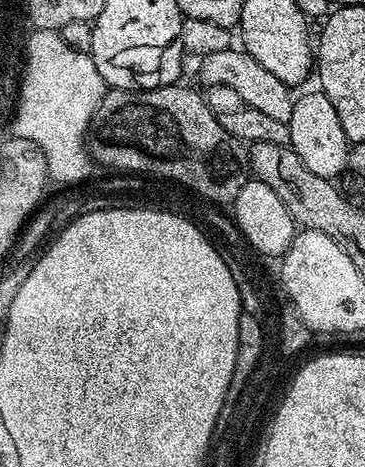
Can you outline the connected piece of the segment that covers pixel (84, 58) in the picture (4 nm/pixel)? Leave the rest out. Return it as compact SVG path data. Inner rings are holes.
M34 29L27 40L31 58L18 131L24 139L39 142L52 183L61 185L89 178L93 163L85 149L86 134L91 118L106 94L106 82L90 53L70 48L58 31Z

